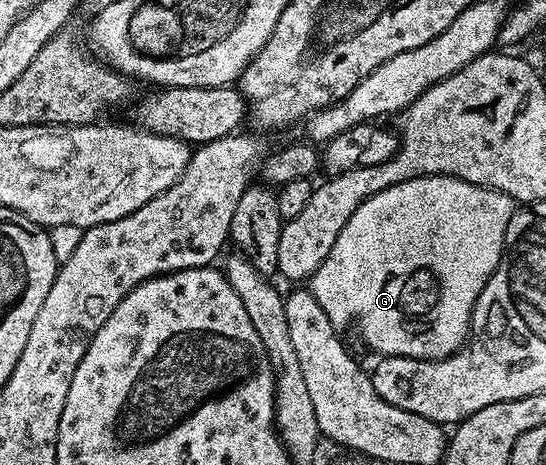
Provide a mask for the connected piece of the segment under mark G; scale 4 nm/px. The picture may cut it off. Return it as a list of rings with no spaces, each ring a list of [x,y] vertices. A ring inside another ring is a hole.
[[[421,176],[415,180],[409,180],[403,184],[392,186],[372,198],[368,198],[348,218],[344,230],[340,230],[340,238],[336,238],[336,246],[324,258],[324,262],[308,281],[308,289],[315,296],[321,309],[328,314],[328,319],[337,330],[350,328],[355,324],[362,340],[383,356],[407,356],[417,360],[443,360],[445,356],[451,356],[466,343],[466,337],[470,335],[470,316],[478,301],[478,296],[484,290],[484,286],[492,278],[492,274],[498,269],[498,263],[502,261],[502,253],[506,250],[506,231],[508,222],[516,211],[516,202],[508,194],[497,192],[491,188],[481,188],[472,182],[457,180],[451,176]]]

